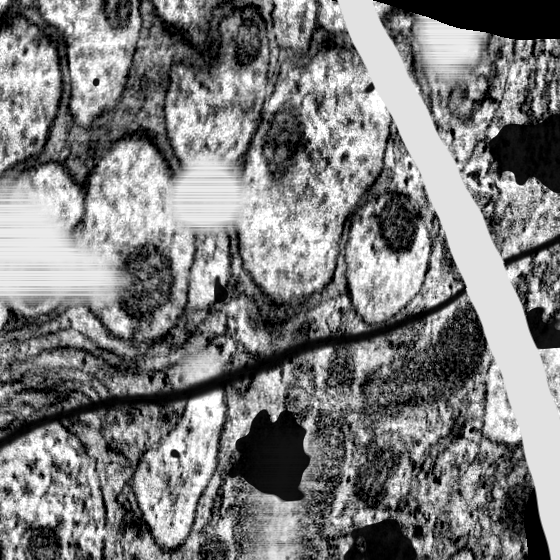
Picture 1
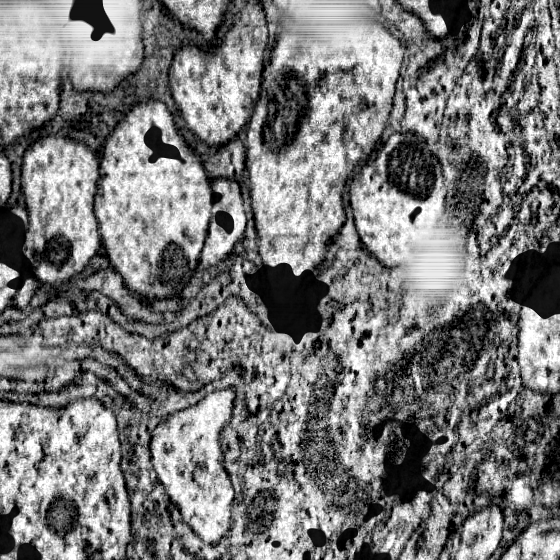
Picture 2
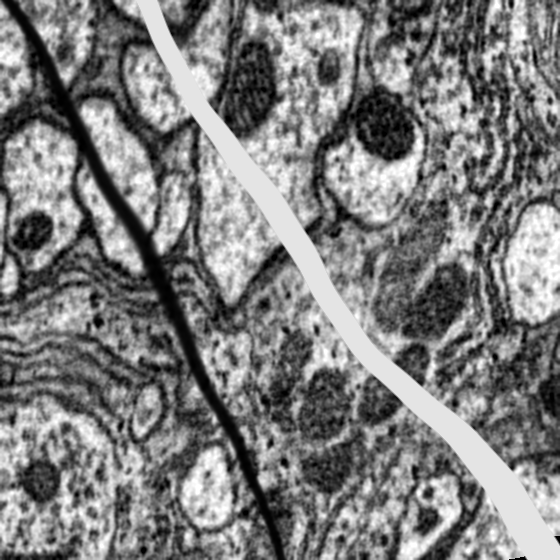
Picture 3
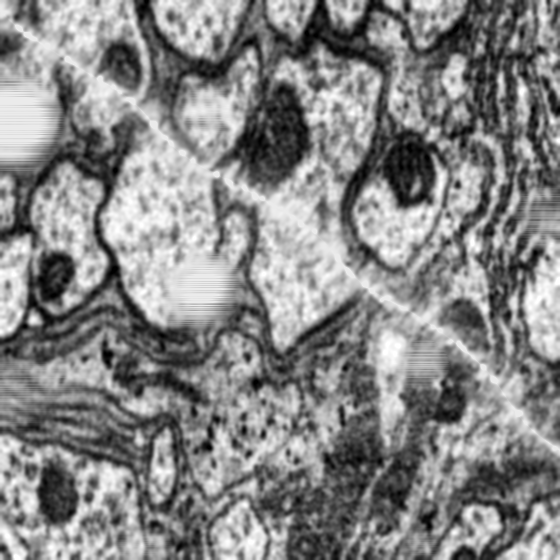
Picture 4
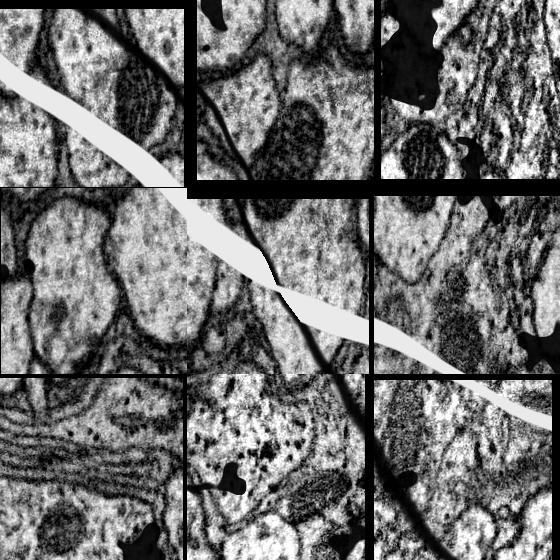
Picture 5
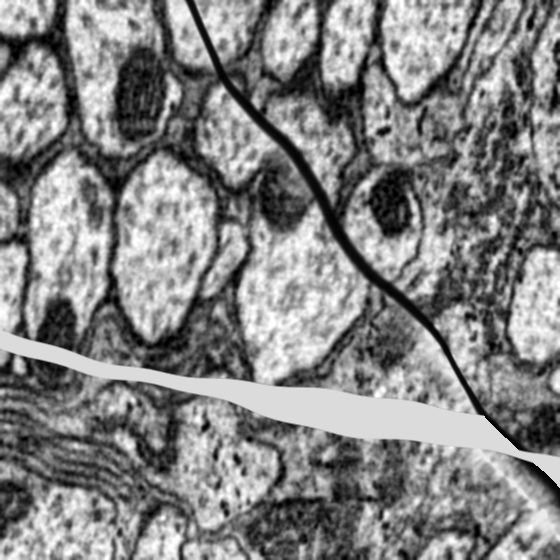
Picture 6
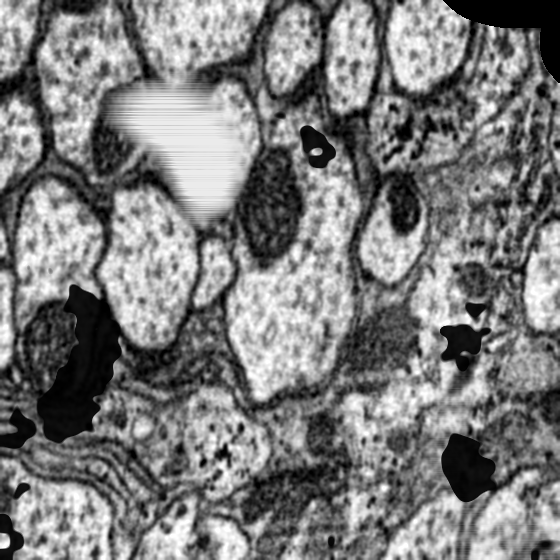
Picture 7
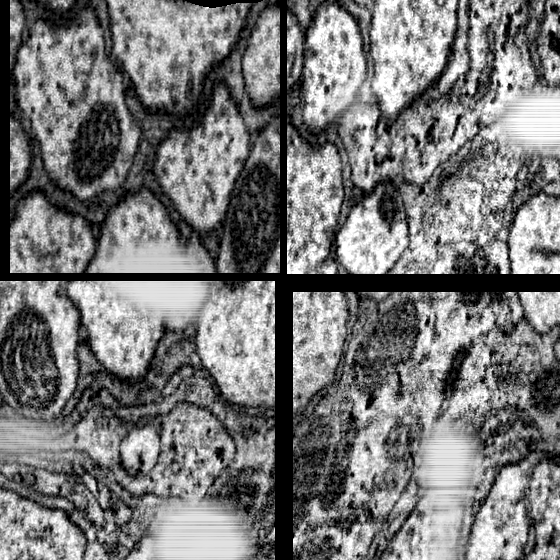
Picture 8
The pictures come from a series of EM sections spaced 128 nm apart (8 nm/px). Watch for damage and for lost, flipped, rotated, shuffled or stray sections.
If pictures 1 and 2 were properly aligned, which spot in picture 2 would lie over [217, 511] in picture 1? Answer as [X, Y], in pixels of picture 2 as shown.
[252, 475]

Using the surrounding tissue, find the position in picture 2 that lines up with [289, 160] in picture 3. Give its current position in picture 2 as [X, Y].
[320, 197]

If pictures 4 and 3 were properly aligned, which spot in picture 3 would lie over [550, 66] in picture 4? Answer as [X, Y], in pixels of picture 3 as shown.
[522, 22]

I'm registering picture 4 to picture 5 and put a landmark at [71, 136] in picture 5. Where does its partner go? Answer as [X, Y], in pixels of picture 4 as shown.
[75, 108]

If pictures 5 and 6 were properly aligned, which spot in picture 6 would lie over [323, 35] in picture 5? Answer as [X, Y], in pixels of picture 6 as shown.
[304, 54]

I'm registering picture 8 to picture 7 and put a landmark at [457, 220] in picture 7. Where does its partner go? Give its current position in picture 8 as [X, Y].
[438, 212]

